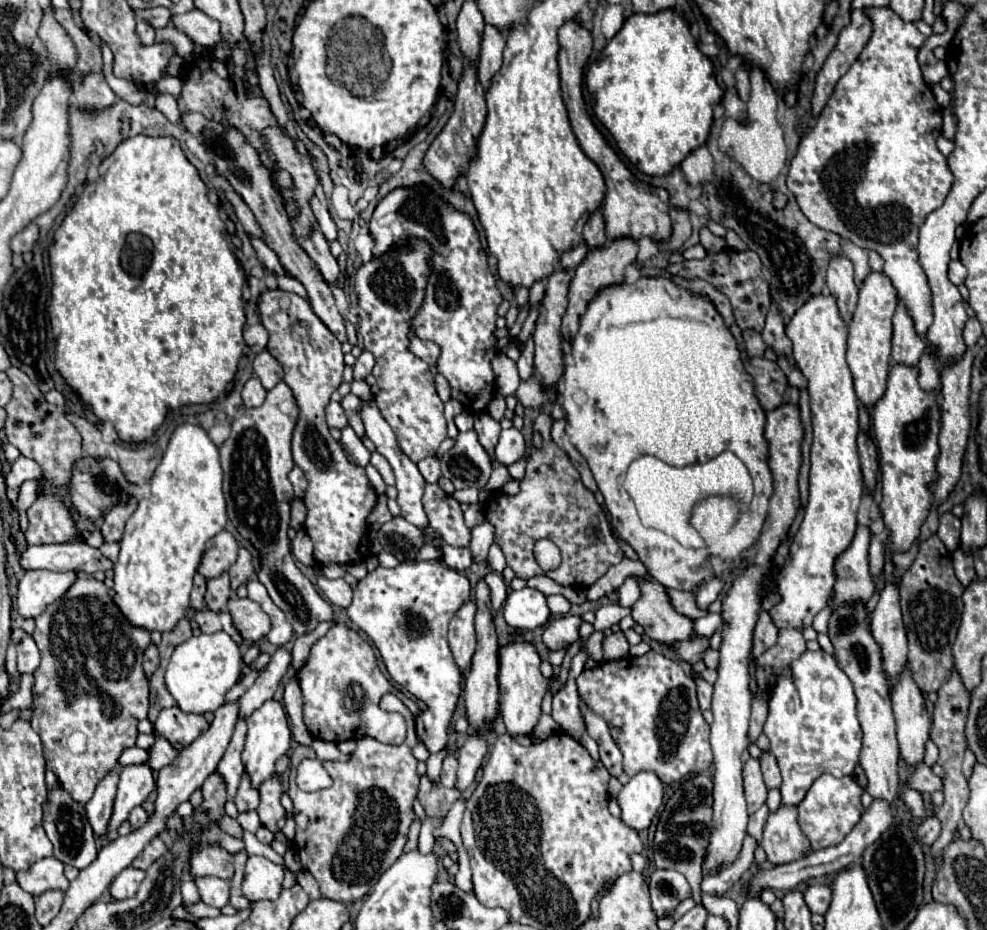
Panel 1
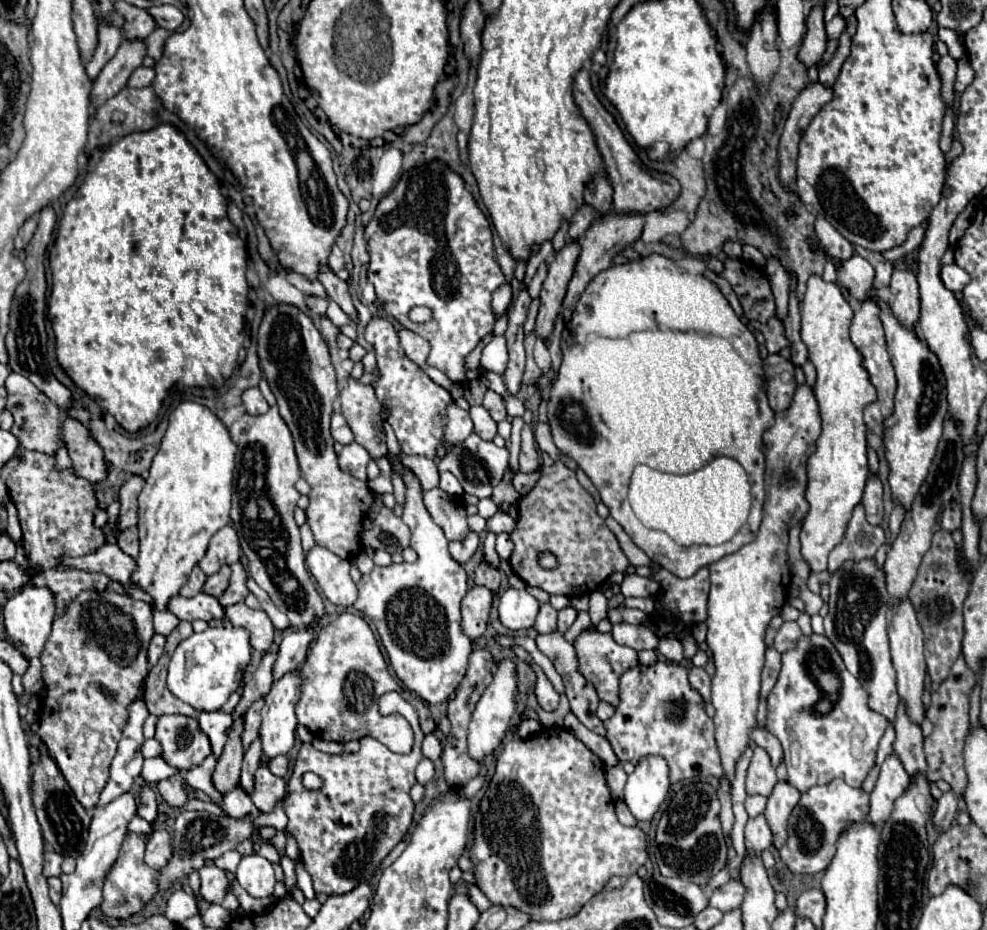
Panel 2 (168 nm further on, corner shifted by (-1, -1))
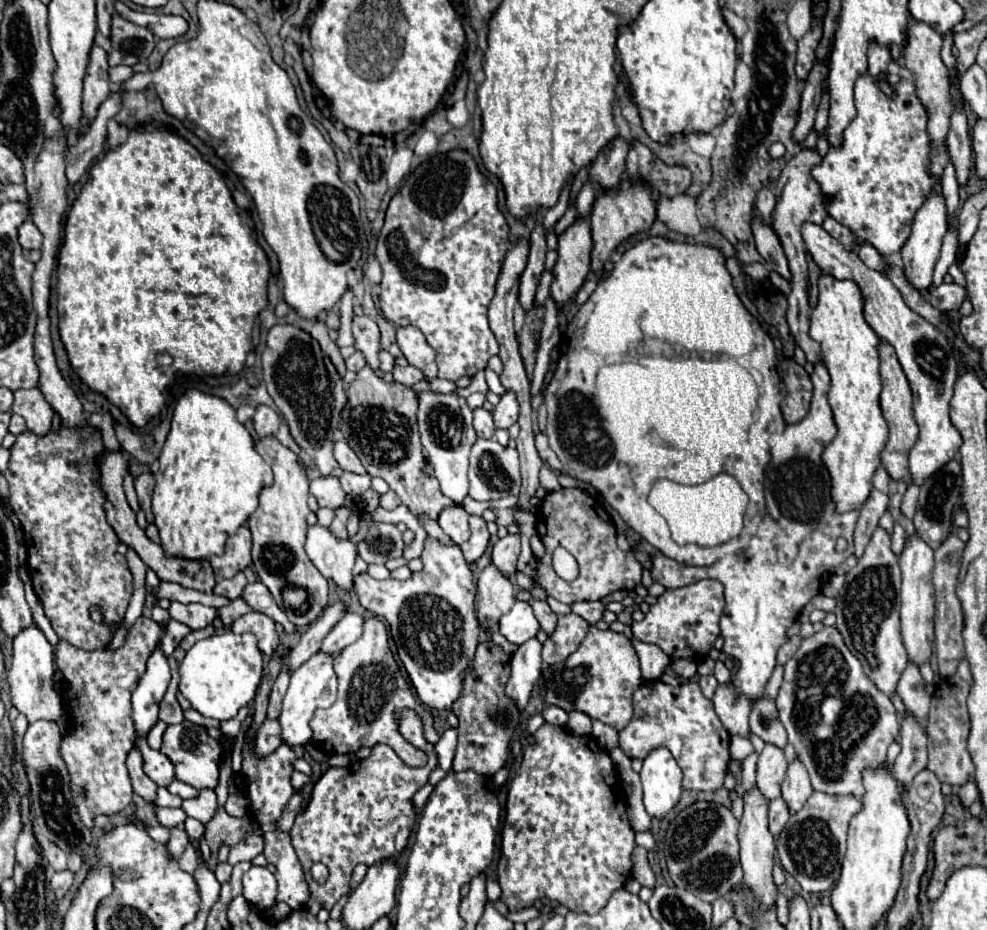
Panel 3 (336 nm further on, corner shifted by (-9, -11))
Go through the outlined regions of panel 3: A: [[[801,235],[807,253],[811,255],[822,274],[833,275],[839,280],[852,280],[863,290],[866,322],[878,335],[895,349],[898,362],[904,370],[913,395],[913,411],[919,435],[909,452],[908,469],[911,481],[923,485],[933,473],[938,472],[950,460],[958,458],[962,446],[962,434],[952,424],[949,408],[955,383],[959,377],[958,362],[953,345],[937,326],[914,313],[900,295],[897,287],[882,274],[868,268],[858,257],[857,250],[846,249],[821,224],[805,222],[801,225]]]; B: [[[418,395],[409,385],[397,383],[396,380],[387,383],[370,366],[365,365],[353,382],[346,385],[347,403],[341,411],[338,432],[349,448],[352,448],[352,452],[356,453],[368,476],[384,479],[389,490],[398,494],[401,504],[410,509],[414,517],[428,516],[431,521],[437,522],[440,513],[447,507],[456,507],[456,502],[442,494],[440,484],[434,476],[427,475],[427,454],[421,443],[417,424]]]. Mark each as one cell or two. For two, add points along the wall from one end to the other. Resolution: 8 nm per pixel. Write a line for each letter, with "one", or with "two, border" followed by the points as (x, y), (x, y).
A: one
B: one

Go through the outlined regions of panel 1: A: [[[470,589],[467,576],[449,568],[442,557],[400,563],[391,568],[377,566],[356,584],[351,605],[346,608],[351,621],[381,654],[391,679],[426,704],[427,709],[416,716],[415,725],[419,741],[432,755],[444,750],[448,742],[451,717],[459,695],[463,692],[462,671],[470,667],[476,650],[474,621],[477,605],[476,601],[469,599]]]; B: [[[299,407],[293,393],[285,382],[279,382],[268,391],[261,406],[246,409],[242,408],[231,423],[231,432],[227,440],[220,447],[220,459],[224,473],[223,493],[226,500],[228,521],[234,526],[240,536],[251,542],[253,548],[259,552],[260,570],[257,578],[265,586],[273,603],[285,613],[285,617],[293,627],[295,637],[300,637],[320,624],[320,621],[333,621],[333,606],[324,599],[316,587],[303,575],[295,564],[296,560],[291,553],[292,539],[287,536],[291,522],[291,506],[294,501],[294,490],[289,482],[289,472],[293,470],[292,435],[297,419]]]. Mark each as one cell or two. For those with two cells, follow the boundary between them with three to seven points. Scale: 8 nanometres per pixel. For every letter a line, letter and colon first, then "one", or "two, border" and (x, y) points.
A: two, border (470, 599), (454, 613), (449, 621), (447, 630), (449, 649), (454, 662), (462, 670)
B: one

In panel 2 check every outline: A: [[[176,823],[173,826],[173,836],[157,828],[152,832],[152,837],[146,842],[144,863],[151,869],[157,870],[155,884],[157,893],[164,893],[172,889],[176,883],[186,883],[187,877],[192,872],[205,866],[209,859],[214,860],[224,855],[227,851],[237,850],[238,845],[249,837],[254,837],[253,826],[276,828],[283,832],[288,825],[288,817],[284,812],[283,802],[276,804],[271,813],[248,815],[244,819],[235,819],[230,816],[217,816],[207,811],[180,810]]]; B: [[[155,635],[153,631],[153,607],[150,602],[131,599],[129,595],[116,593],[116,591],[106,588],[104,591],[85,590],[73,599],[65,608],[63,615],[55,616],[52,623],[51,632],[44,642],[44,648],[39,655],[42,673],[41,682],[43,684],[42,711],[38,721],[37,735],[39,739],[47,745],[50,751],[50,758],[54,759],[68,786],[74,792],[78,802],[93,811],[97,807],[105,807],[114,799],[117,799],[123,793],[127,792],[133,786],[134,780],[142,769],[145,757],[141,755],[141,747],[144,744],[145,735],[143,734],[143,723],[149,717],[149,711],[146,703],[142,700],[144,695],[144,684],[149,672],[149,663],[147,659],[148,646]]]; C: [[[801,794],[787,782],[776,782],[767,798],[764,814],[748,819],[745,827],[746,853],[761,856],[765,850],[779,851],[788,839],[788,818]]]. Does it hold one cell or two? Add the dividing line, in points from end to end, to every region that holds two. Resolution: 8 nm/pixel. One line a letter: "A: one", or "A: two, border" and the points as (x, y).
A: two, border (172, 837), (170, 839), (171, 853), (167, 861), (157, 870)
B: two, border (141, 699), (127, 709), (127, 722), (117, 742), (97, 805)
C: two, border (764, 814), (763, 816), (771, 833), (772, 848)

